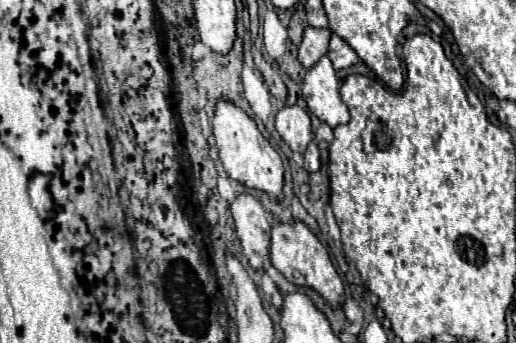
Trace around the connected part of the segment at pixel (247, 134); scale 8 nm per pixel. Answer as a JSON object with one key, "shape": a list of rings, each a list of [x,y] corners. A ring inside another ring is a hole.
{"shape":[[[218,101],[214,119],[214,139],[220,149],[220,161],[224,165],[224,171],[238,183],[246,185],[248,189],[258,189],[268,193],[278,203],[284,199],[282,187],[284,187],[284,165],[282,157],[272,149],[272,145],[262,137],[256,123],[236,105],[230,101]]]}

